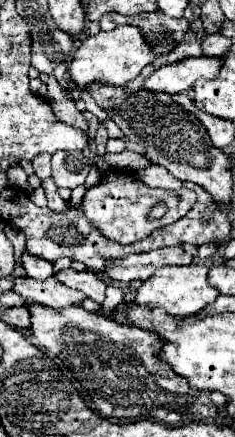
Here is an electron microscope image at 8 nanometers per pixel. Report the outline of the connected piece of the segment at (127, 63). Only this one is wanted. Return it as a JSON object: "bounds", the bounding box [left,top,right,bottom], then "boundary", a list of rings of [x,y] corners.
{"bounds":[70,25,154,89],"boundary":[[[120,25],[112,31],[100,31],[98,35],[90,35],[86,37],[74,51],[72,55],[72,63],[70,63],[70,79],[86,89],[92,83],[104,83],[104,85],[116,85],[116,87],[124,87],[130,81],[134,81],[140,71],[154,61],[154,55],[150,53],[144,37],[140,35],[138,29],[130,27],[130,25]]]}

